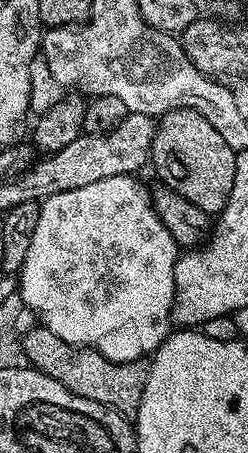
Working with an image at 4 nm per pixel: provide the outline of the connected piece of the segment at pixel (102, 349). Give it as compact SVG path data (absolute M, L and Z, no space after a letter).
M134 175L108 177L108 181L96 181L93 185L84 185L81 189L68 189L68 193L56 193L41 200L40 221L36 221L36 233L32 233L32 245L28 245L28 257L20 272L20 290L27 308L38 314L37 322L52 329L60 341L68 341L73 347L91 347L113 363L136 363L143 357L153 356L161 343L169 337L172 330L172 312L174 309L174 266L180 254L178 242L168 233L156 213L149 190L145 191L137 183Z

